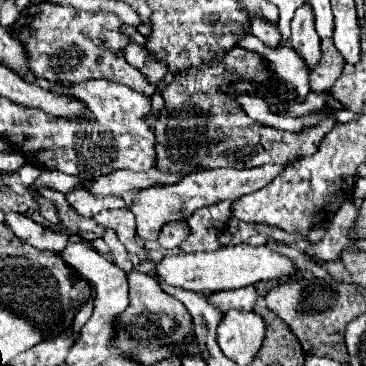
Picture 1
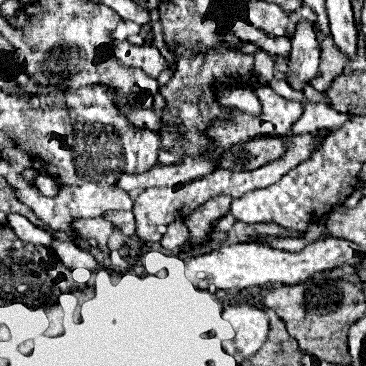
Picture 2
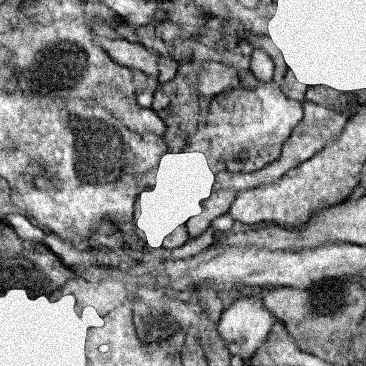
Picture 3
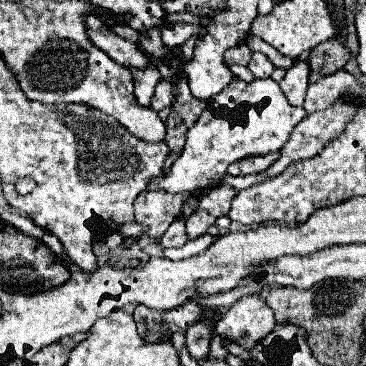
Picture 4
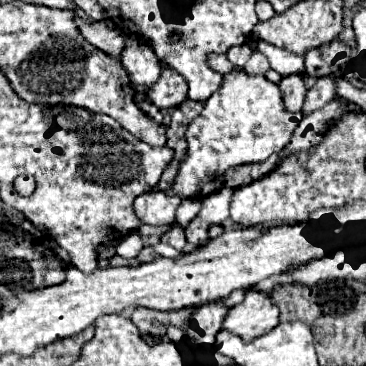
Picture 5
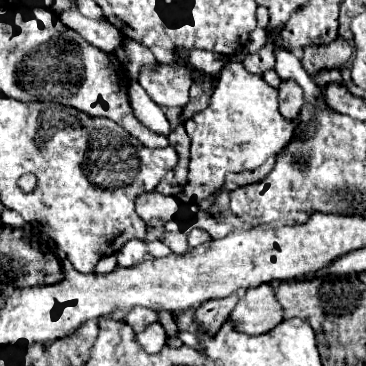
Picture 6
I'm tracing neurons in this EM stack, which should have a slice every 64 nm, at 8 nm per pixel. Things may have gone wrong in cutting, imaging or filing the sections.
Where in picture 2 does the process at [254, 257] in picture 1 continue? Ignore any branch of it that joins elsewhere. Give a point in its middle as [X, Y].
[239, 266]

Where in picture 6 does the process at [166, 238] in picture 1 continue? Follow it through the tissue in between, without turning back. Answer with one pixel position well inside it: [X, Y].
[177, 242]

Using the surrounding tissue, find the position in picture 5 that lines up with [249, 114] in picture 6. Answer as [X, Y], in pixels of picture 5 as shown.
[249, 114]

